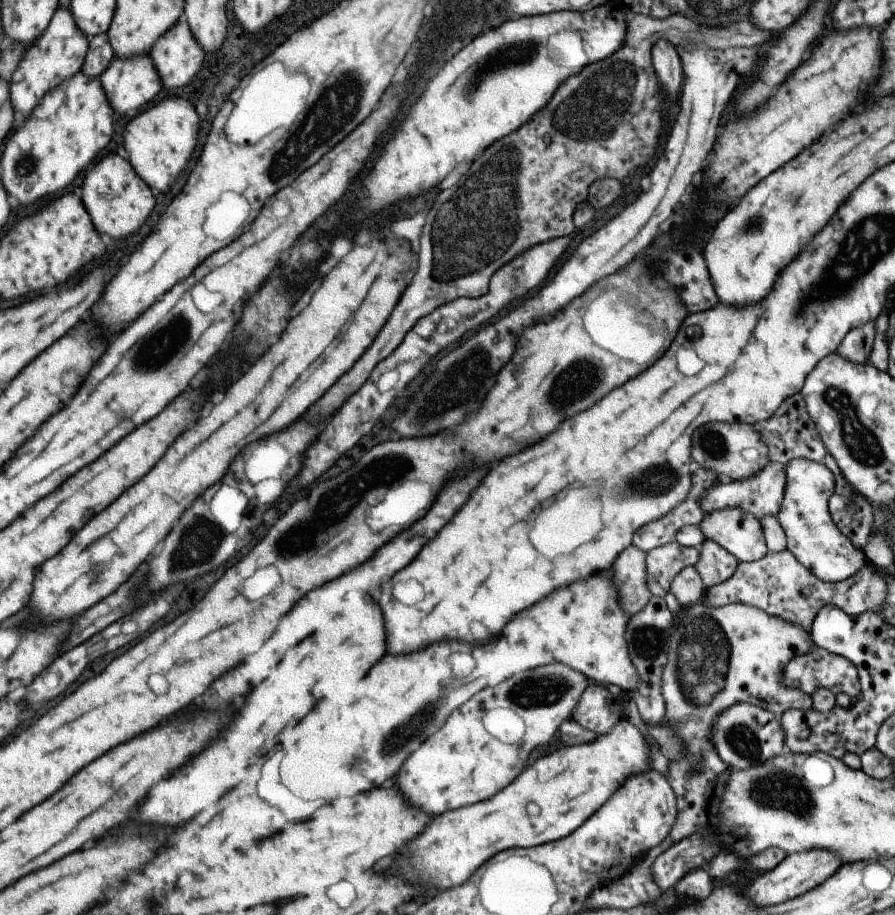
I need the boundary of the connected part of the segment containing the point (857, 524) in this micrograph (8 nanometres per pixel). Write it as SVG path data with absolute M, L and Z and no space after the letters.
M834 492L828 498L828 511L839 532L842 532L856 549L861 550L866 537L870 535L874 506L859 494L854 493L845 498Z

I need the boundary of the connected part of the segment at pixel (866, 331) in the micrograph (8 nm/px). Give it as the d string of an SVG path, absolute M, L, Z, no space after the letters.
M865 322L863 326L852 328L843 336L835 348L835 354L853 364L865 364L868 362L874 336L873 322Z

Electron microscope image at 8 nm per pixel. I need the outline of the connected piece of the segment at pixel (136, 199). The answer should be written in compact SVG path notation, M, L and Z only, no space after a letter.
M113 153L105 158L100 158L95 166L91 166L83 178L81 184L81 202L85 210L89 212L89 218L99 234L109 236L111 240L121 240L127 236L133 236L139 226L147 220L151 214L155 200L149 188L141 184L141 180L135 176L131 164L119 155Z

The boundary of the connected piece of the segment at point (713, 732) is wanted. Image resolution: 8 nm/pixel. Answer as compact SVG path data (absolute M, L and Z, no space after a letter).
M745 702L733 704L719 712L719 716L713 720L713 726L709 728L709 740L717 756L731 771L763 764L785 752L785 734L781 730L779 718L772 712Z

